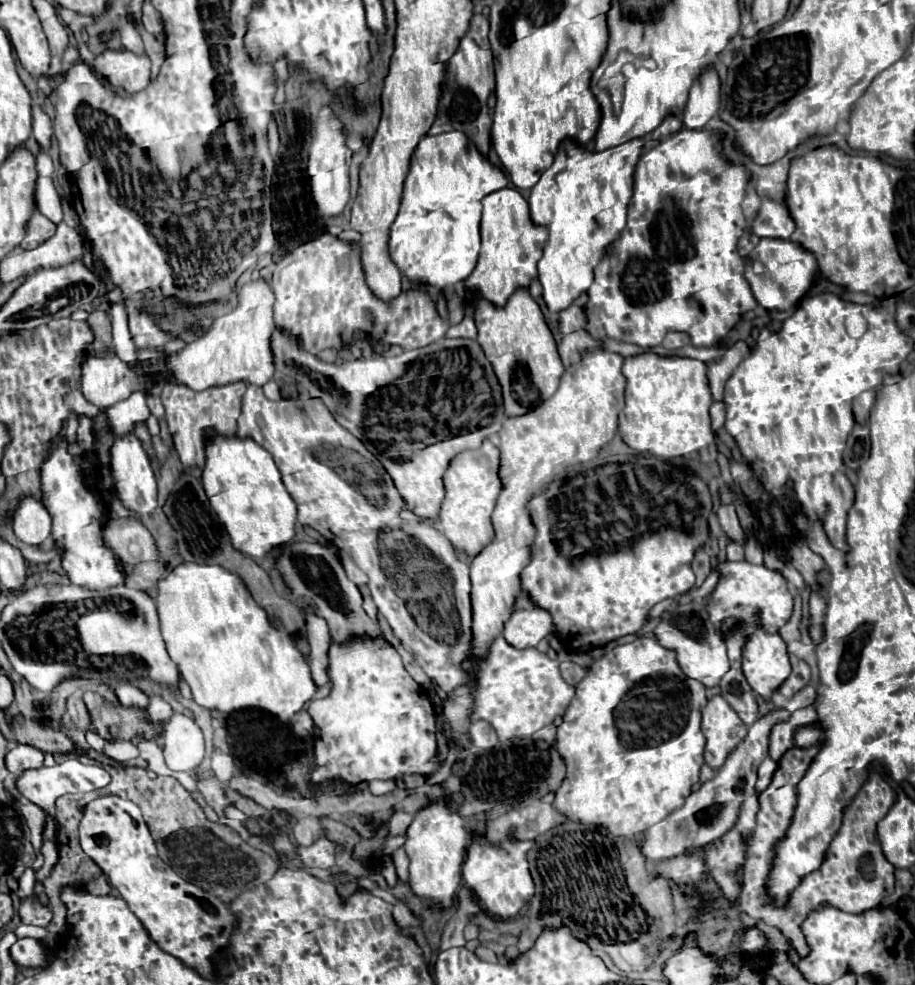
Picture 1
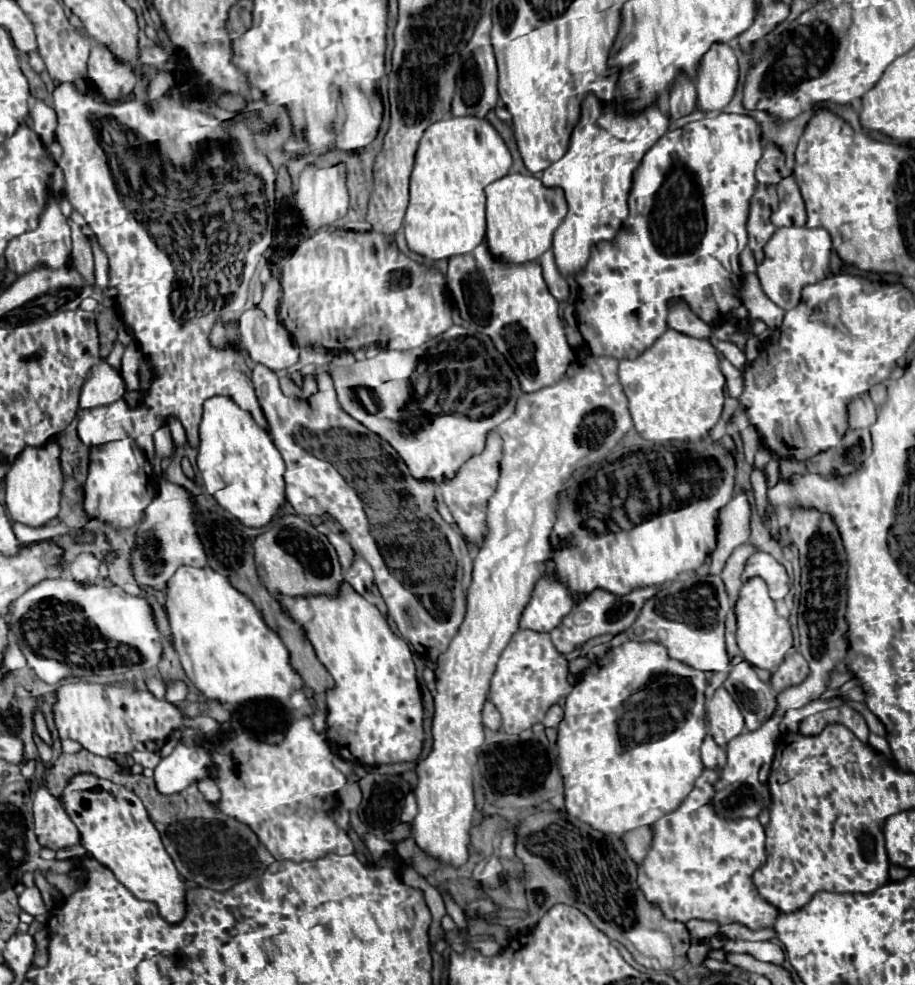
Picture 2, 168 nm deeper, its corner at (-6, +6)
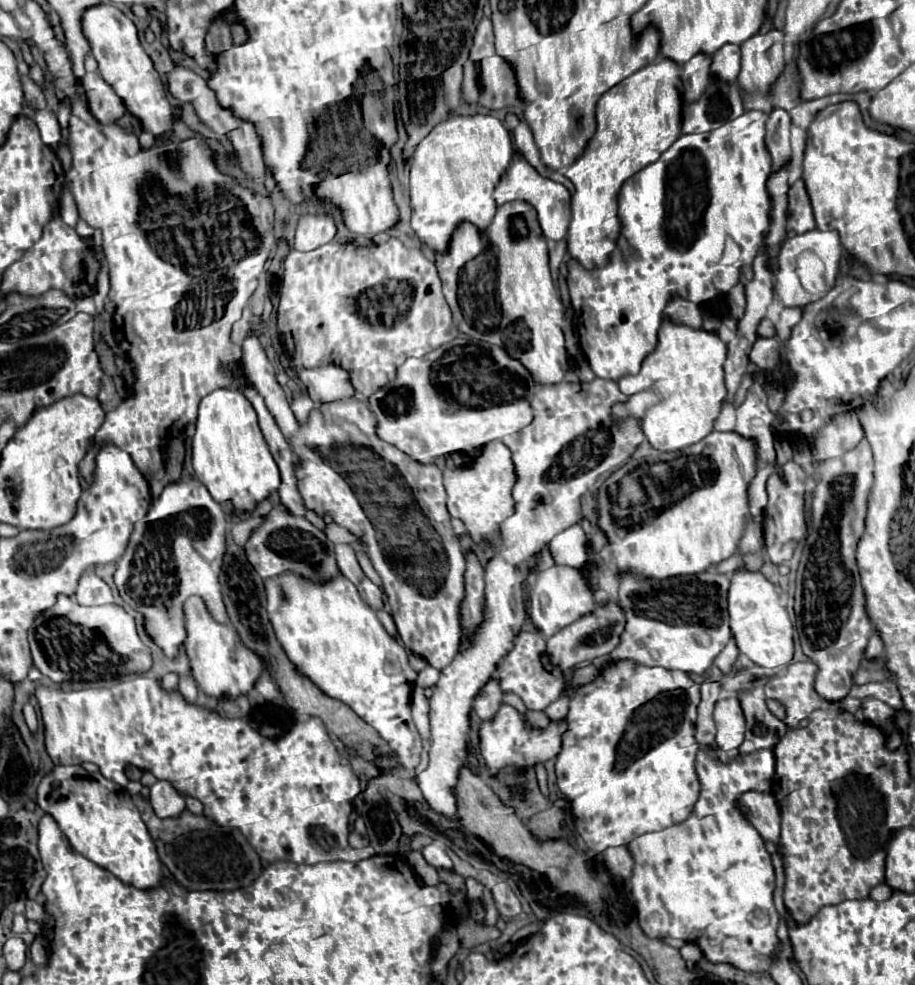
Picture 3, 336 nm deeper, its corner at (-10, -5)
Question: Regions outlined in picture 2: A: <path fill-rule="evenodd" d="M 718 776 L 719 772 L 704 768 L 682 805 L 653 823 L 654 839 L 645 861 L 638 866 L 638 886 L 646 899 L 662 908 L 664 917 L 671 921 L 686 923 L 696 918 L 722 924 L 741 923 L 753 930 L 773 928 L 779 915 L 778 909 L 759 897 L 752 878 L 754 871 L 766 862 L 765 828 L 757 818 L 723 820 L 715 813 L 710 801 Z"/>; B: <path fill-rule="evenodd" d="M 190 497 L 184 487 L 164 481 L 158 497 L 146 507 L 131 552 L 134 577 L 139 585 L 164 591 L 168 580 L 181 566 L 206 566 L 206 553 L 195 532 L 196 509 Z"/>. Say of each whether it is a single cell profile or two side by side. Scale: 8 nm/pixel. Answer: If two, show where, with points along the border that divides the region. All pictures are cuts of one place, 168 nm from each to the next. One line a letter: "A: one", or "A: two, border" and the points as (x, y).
A: one
B: one

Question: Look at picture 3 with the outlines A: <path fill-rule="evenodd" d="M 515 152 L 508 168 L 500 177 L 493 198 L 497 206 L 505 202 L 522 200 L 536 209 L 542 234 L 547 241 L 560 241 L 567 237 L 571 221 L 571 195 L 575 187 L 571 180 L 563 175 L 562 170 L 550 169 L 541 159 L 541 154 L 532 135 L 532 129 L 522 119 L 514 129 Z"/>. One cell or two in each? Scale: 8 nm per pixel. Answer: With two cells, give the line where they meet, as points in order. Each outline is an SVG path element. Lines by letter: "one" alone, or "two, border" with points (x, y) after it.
A: two, border (516, 150), (541, 175), (560, 182), (571, 194)

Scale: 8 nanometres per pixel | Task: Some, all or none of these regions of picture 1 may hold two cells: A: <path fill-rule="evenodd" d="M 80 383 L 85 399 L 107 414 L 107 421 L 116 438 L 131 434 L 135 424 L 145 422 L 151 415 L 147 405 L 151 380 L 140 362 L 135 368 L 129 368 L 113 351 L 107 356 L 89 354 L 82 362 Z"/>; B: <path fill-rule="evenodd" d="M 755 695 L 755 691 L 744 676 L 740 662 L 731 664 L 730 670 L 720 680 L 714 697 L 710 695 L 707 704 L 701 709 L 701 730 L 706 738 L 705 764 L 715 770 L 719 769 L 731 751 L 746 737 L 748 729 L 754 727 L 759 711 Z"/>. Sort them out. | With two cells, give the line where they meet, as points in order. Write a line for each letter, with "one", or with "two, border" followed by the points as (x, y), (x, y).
A: two, border (146, 392), (143, 389), (136, 389), (126, 398), (115, 402), (104, 410)
B: two, border (717, 691), (737, 716), (749, 727)

